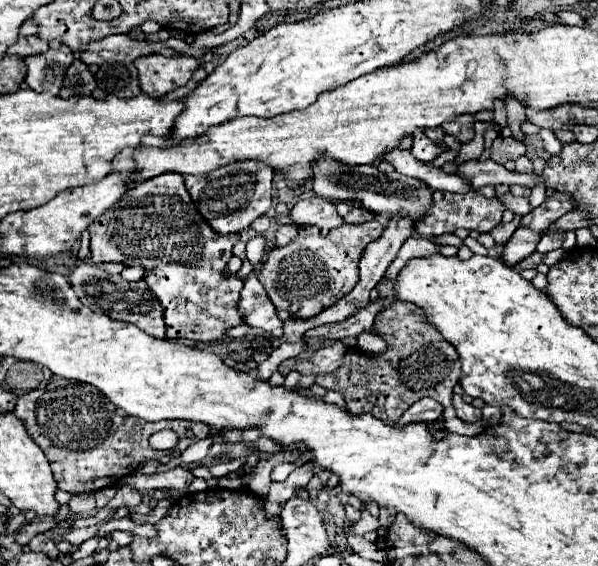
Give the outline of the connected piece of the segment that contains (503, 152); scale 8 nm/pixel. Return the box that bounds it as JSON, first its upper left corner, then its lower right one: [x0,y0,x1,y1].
[491,137,527,163]

